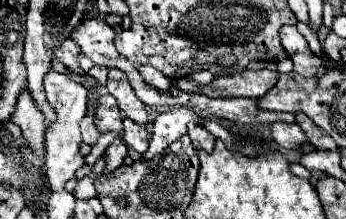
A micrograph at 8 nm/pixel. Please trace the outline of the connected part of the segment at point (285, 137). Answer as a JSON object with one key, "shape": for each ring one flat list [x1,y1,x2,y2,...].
{"shape":[[274,122,270,124,270,136,272,140,288,150,298,150,300,144,306,142,304,132,296,124,286,124,286,122]]}

